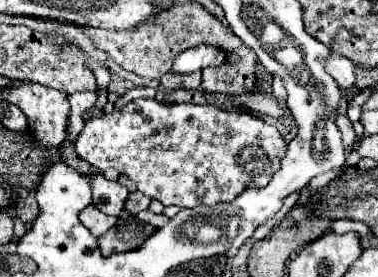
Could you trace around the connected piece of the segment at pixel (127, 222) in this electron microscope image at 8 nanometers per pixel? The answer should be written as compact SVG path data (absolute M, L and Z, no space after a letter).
M124 216L118 220L116 230L108 230L108 234L100 236L100 250L104 256L110 256L114 252L128 252L140 248L152 234L154 226L138 220L136 216Z

